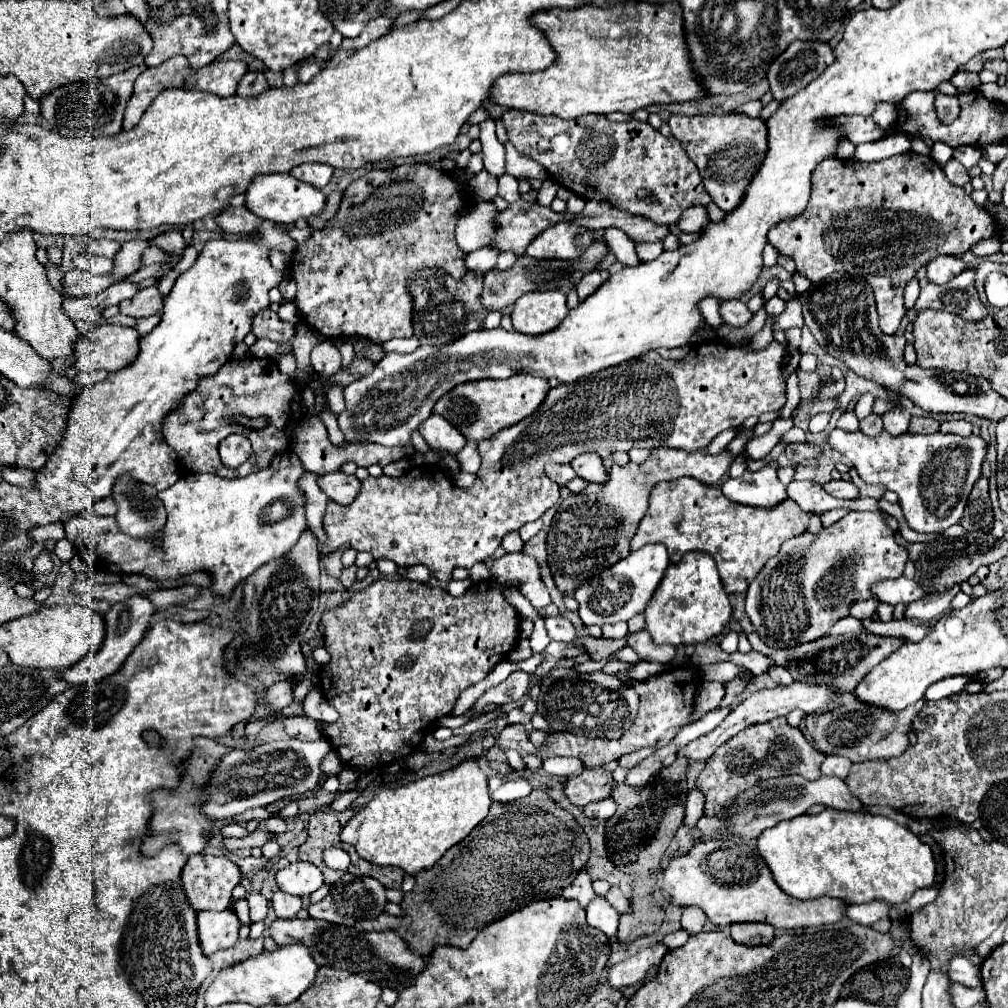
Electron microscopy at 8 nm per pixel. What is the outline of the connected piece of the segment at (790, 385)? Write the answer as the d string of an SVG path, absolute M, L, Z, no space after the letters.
M798 370L791 373L786 379L786 404L780 410L780 418L791 418L792 412L801 400L798 387Z

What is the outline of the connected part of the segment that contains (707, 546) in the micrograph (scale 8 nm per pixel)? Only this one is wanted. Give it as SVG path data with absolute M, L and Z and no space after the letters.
M682 477L658 483L652 489L648 511L632 537L630 549L636 551L648 543L662 543L672 563L678 563L688 551L704 551L714 557L726 593L744 593L764 563L778 553L780 545L806 531L808 519L810 513L802 511L792 499L784 499L774 507L740 505L726 499L718 487Z

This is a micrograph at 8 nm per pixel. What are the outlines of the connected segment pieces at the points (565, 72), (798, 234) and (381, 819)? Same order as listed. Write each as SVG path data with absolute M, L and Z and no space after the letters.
M620 1L608 7L582 7L582 9L552 9L552 13L536 13L534 15L534 25L540 27L550 45L554 47L554 51L558 53L558 61L540 73L530 73L530 75L502 75L496 83L494 83L494 91L490 91L490 99L498 105L504 107L512 107L512 109L520 109L520 111L534 111L538 115L556 115L562 119L576 119L588 113L612 113L612 111L620 111L620 113L634 113L638 109L644 109L652 103L684 103L684 101L702 101L708 97L706 89L702 89L702 81L698 81L696 71L692 67L692 59L686 47L686 37L684 37L684 17L682 17L682 5L680 3L660 3L660 5L652 5L652 3L642 3L642 1Z
M914 151L894 155L876 163L862 161L842 161L824 159L812 171L812 195L810 203L794 219L782 221L768 231L768 241L778 253L788 255L796 263L796 271L810 279L812 283L822 281L834 271L846 271L850 275L864 277L876 295L880 329L894 335L906 315L904 307L904 287L916 275L916 271L938 255L958 255L972 247L980 239L990 239L998 233L994 219L976 205L962 187L952 185L942 167L928 155L918 155Z
M466 757L448 771L380 791L342 827L340 839L354 845L358 855L370 863L394 865L416 875L460 843L488 815L490 803L488 777L480 769L480 757Z

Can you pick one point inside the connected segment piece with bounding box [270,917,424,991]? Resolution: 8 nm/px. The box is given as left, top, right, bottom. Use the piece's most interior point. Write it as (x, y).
(383, 957)

